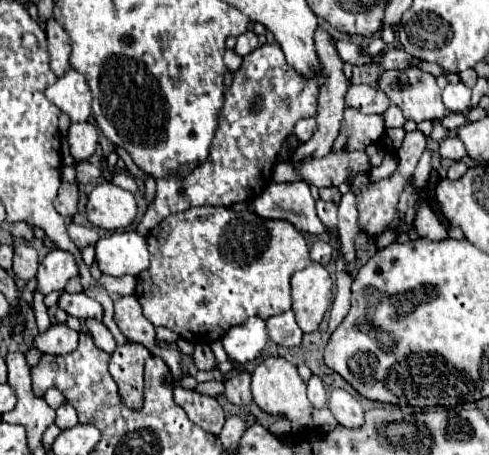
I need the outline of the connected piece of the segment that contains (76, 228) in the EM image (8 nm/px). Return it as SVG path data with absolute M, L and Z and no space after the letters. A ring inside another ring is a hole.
M71 223L66 227L68 235L80 251L90 244L94 244L99 239L96 230L87 228L88 227L76 225L74 223Z

